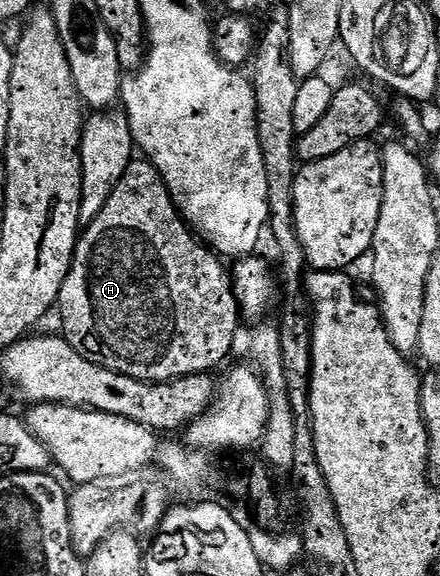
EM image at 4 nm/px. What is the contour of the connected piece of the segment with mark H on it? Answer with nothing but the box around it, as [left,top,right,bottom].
[55,159,239,381]

